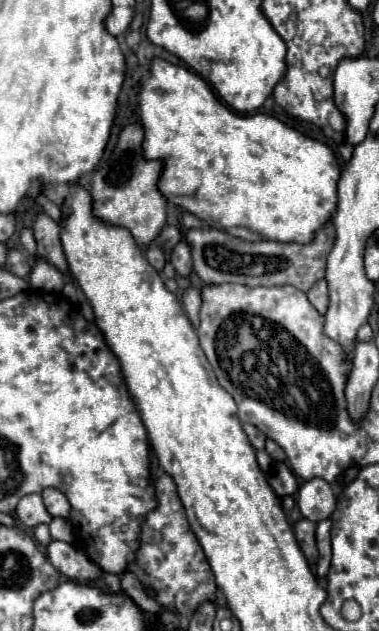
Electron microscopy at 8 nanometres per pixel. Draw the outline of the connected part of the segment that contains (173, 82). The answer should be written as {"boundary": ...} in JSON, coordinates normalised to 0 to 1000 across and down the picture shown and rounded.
{"boundary":[[[406,92],[396,101],[396,117],[369,127],[359,177],[364,177],[369,197],[380,200],[380,225],[375,225],[380,250],[385,254],[427,254],[427,276],[417,285],[417,301],[427,304],[427,311],[443,320],[459,320],[464,326],[512,339],[517,345],[554,355],[559,361],[607,368],[612,374],[628,374],[639,380],[786,380],[786,387],[807,387],[807,380],[818,380],[818,374],[828,374],[828,368],[839,368],[839,361],[850,361],[850,355],[860,355],[860,349],[871,349],[876,336],[887,333],[887,317],[892,317],[887,314],[887,288],[897,282],[897,263],[892,263],[892,254],[881,250],[881,241],[860,228],[823,222],[813,216],[797,216],[792,209],[781,209],[776,203],[744,197],[739,190],[718,187],[718,184],[612,177],[559,149],[554,136],[522,117],[512,117],[480,105],[459,105],[427,92]]]}

